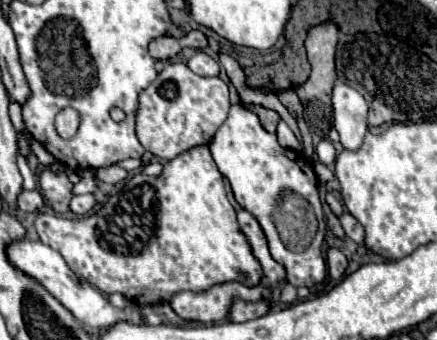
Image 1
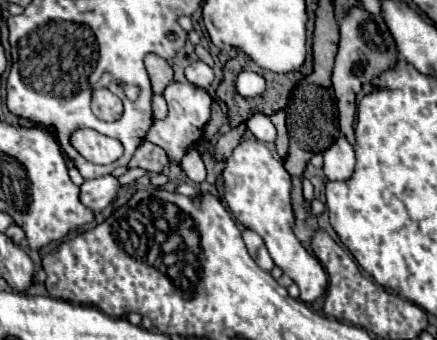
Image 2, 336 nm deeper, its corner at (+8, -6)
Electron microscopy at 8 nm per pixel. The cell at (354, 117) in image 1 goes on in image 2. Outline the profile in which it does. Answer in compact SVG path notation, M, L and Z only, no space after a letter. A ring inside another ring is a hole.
M340 136L326 152L324 152L324 174L328 180L346 180L354 172L354 146Z

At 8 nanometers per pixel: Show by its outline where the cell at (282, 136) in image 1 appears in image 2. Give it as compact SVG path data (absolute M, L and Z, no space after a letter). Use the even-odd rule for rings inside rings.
M254 114L248 122L246 122L248 130L260 140L260 142L274 142L276 140L276 128L270 122L270 118L266 114Z

